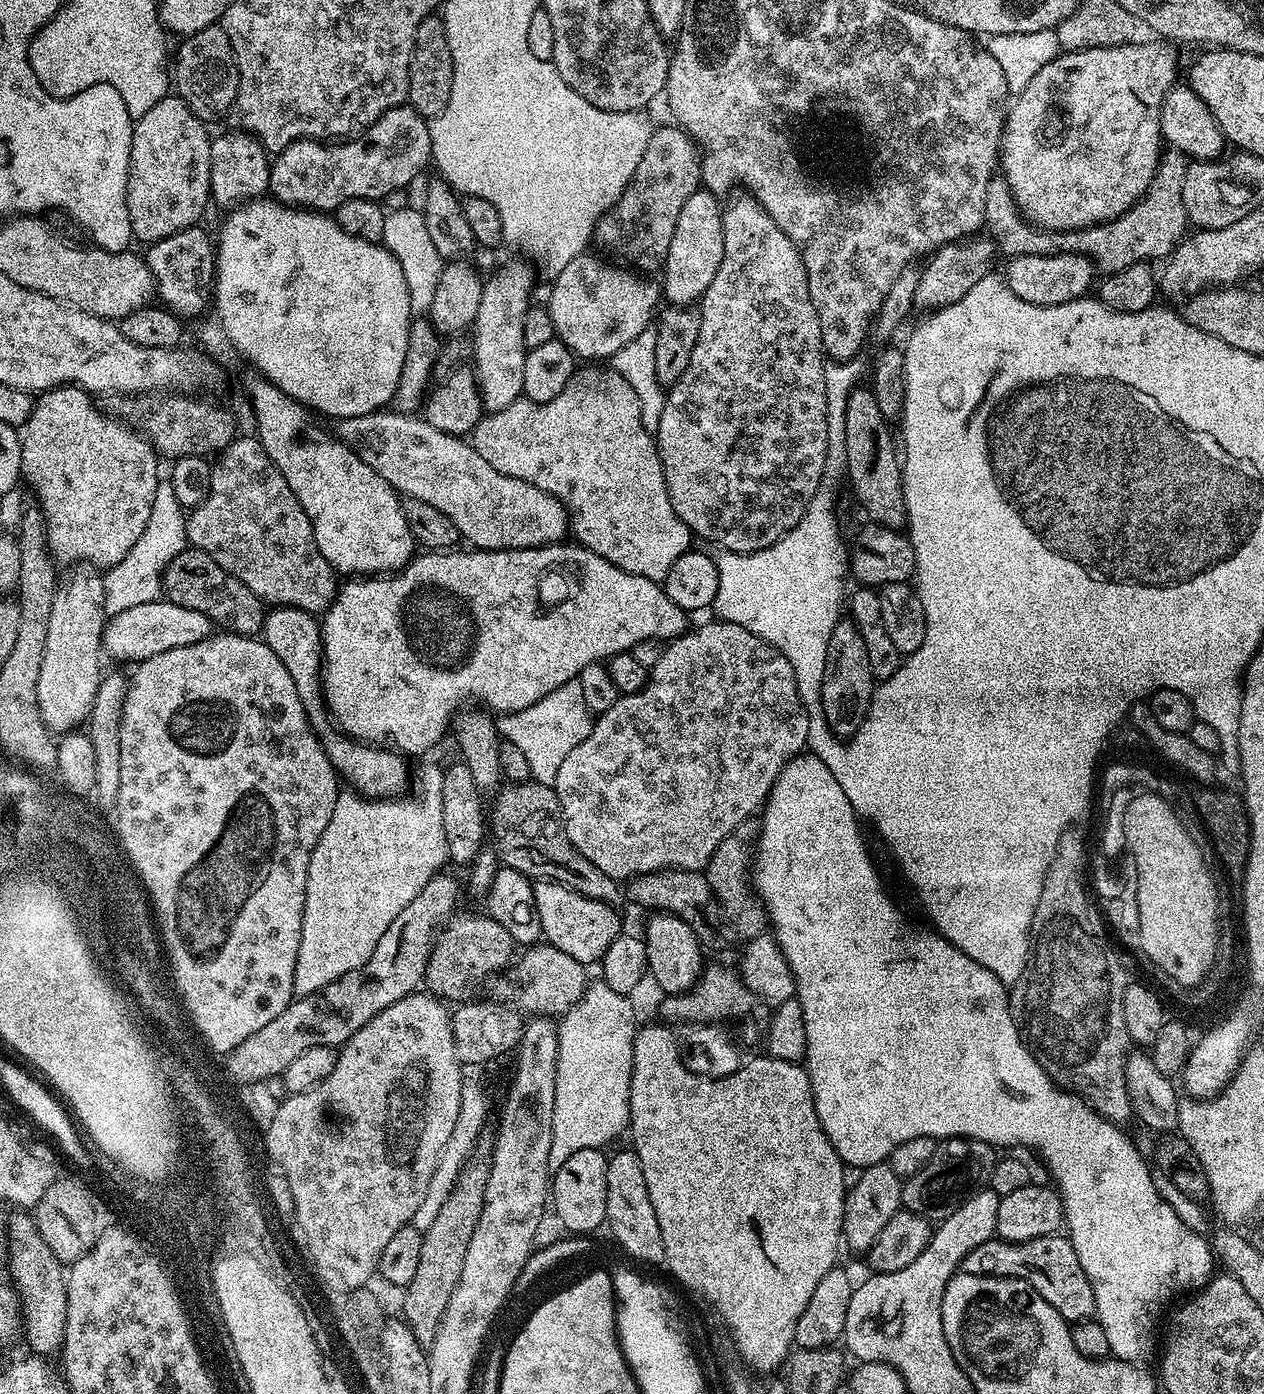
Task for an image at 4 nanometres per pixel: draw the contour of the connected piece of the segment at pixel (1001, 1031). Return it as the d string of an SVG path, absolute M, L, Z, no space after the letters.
M811 754L792 757L778 774L768 799L762 805L763 812L764 824L762 820L758 828L750 883L755 895L759 896L760 903L764 905L771 935L782 955L788 959L796 979L796 996L802 1006L802 1016L806 1018L806 1071L812 1083L814 1106L818 1122L822 1122L822 1130L826 1130L826 1138L830 1138L840 1159L845 1164L864 1169L871 1164L883 1164L891 1157L892 1151L902 1146L902 1142L919 1136L965 1136L971 1140L986 1142L997 1150L1012 1150L1015 1149L1012 1148L1015 1144L1021 1144L1024 1148L1037 1148L1049 1174L1056 1179L1054 1184L1060 1193L1060 1201L1064 1203L1066 1235L1074 1246L1074 1254L1078 1254L1078 1262L1082 1262L1082 1270L1086 1270L1086 1278L1090 1278L1096 1303L1095 1319L1100 1321L1102 1330L1106 1330L1111 1355L1117 1360L1148 1362L1144 1360L1151 1358L1152 1351L1154 1356L1158 1348L1156 1315L1163 1310L1164 1303L1175 1292L1184 1292L1187 1288L1199 1290L1212 1279L1214 1253L1211 1243L1201 1233L1186 1226L1171 1206L1160 1197L1155 1188L1153 1169L1150 1164L1148 1169L1148 1164L1144 1161L1143 1154L1136 1149L1135 1142L1120 1129L1123 1127L1099 1116L1085 1100L1073 1092L1064 1091L1049 1078L1046 1070L1042 1070L1042 1066L1036 1061L1036 1053L1022 1039L1017 1017L1016 1020L1012 1017L1012 1008L1008 1005L1009 989L1005 984L993 972L986 970L986 966L978 966L974 958L962 954L958 946L951 944L939 932L927 932L924 928L912 928L908 932L903 910L892 901L892 896L888 893L871 854L868 853L868 844L860 833L862 824L854 806L850 806L850 798L846 798L842 786L838 786L838 778L834 778L834 774L826 770L826 762Z

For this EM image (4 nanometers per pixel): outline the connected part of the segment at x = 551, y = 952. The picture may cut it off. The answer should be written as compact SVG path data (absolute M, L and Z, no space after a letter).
M537 942L525 947L503 973L500 992L504 996L501 997L521 1013L555 1017L570 1011L578 998L582 998L590 983L590 977L584 972L587 972L585 965L570 958L570 954L562 954L553 944Z

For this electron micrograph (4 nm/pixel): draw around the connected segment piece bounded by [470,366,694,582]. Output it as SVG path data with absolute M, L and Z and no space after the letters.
M581 367L566 382L562 394L545 404L521 398L502 410L488 412L472 429L470 443L494 470L502 470L510 478L522 478L561 500L568 509L575 543L630 574L662 582L670 574L670 566L693 547L694 533L674 514L660 452L653 433L643 428L638 395L626 378L611 367Z

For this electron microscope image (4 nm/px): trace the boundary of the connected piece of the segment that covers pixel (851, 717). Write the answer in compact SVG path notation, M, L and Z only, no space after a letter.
M851 619L837 620L828 639L824 659L824 680L820 684L820 699L824 706L824 717L828 726L841 738L850 738L860 729L872 703L874 677L870 670L870 658L866 654L866 642Z

